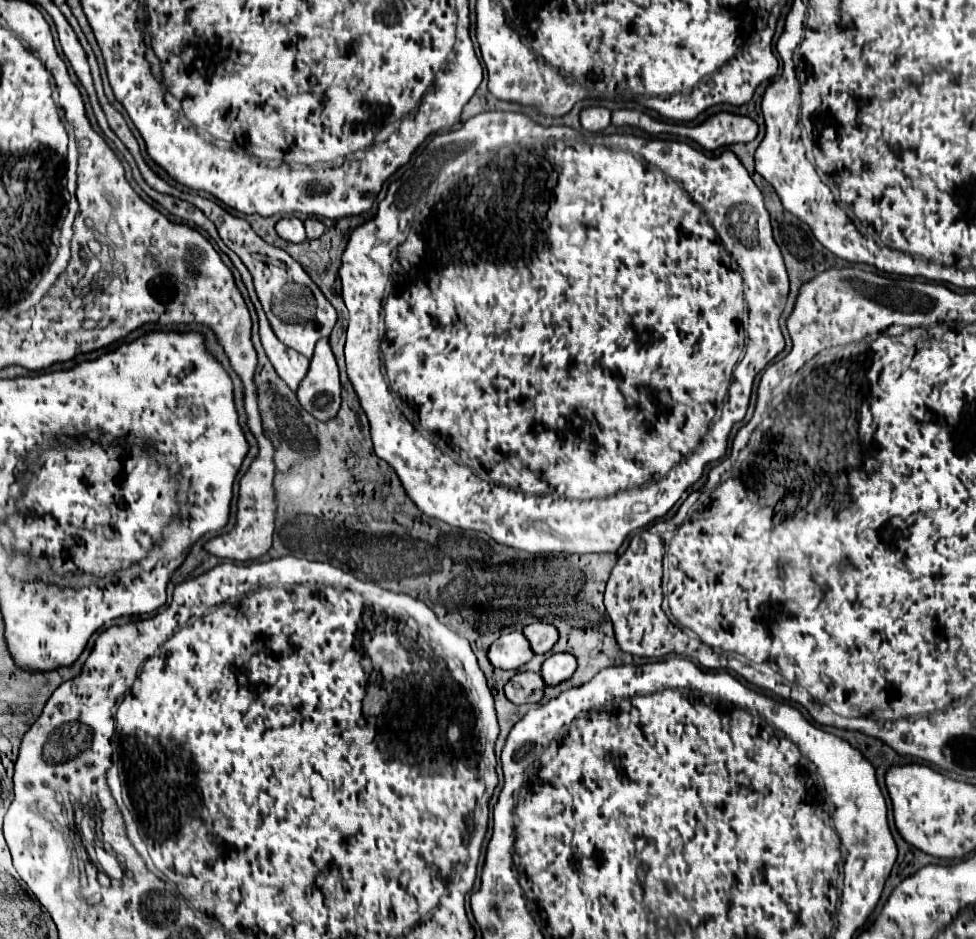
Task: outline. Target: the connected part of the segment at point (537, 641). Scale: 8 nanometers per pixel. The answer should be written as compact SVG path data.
M543 622L529 624L523 630L523 634L527 636L535 654L547 654L559 640L559 630L553 624L543 624Z

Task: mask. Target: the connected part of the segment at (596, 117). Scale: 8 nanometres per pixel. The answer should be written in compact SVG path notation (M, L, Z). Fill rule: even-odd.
M587 106L579 112L581 126L589 132L601 132L611 124L611 112L603 106Z

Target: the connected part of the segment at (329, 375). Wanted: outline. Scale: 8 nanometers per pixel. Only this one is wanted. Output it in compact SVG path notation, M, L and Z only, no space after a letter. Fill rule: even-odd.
M323 338L315 346L307 378L297 390L299 404L317 420L331 420L341 406L341 382L329 340Z

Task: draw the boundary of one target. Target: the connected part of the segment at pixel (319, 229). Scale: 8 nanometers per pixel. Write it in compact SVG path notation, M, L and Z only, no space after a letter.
M307 218L305 220L305 230L307 230L307 238L319 238L323 234L325 226L317 218Z

